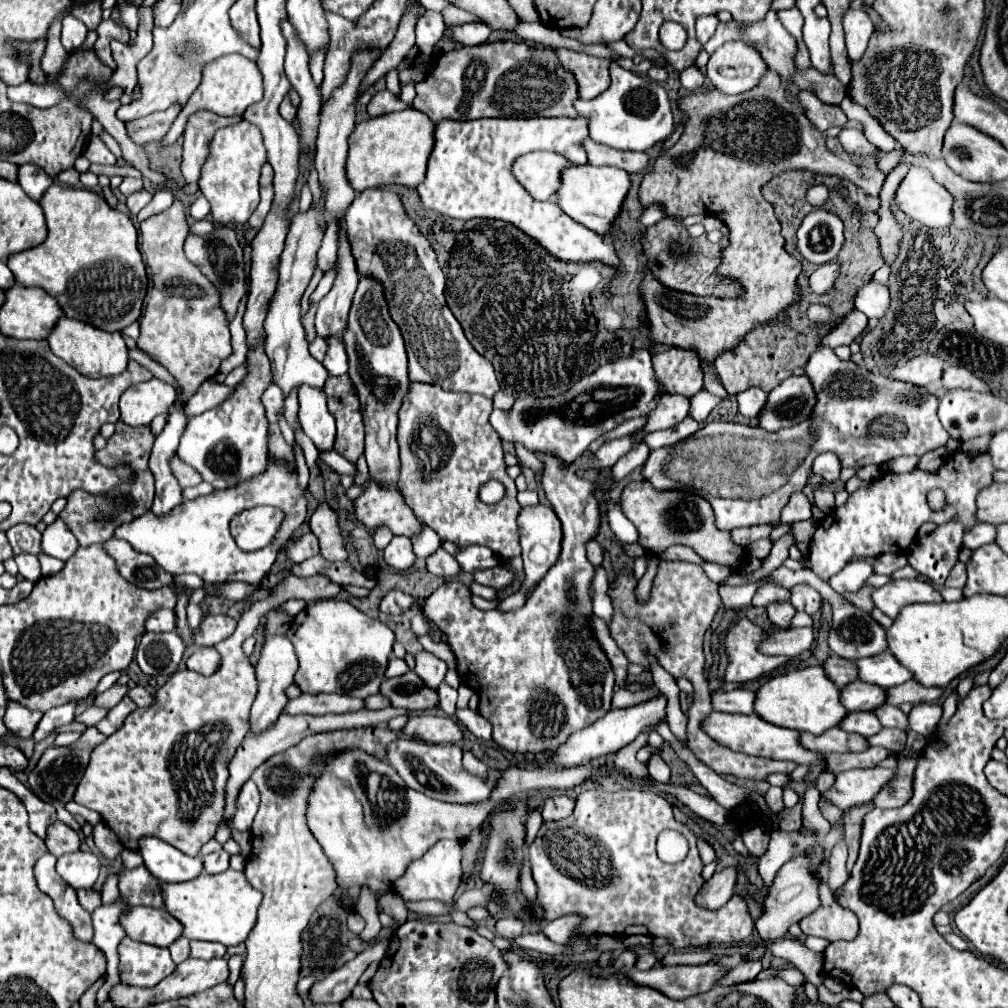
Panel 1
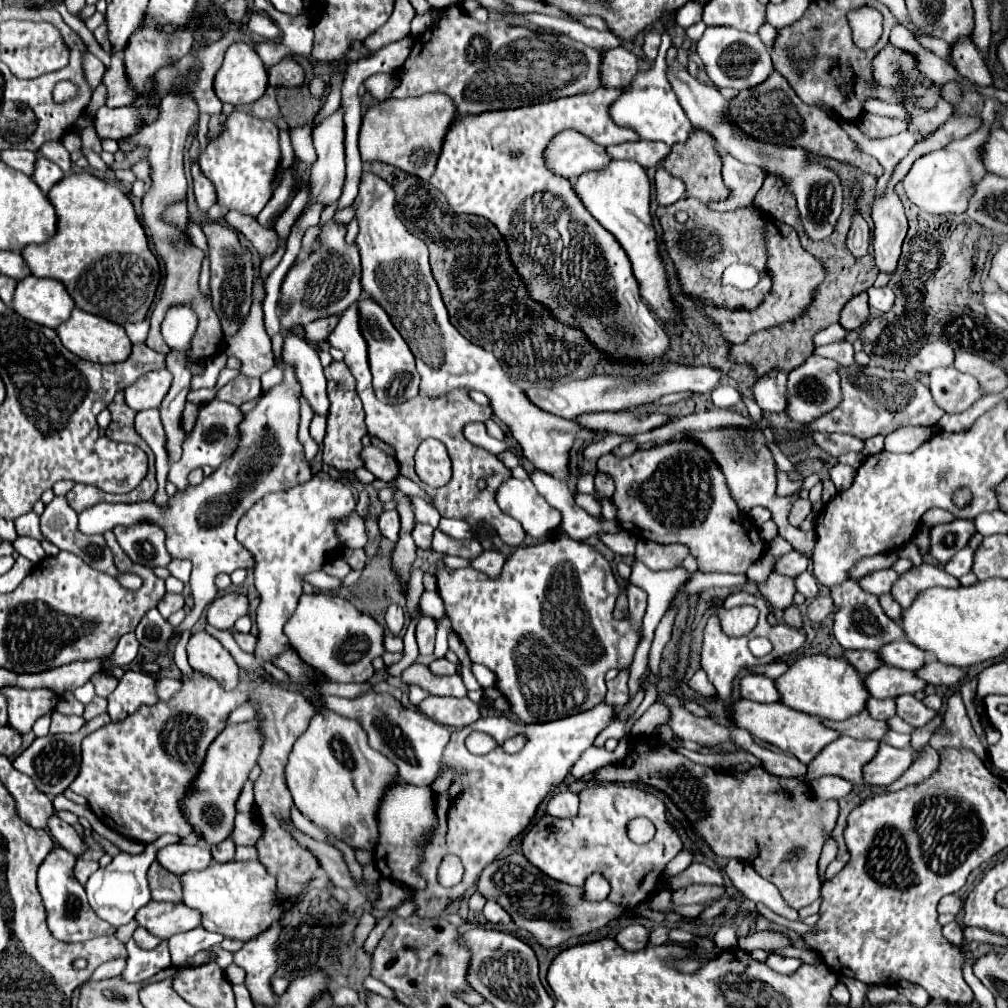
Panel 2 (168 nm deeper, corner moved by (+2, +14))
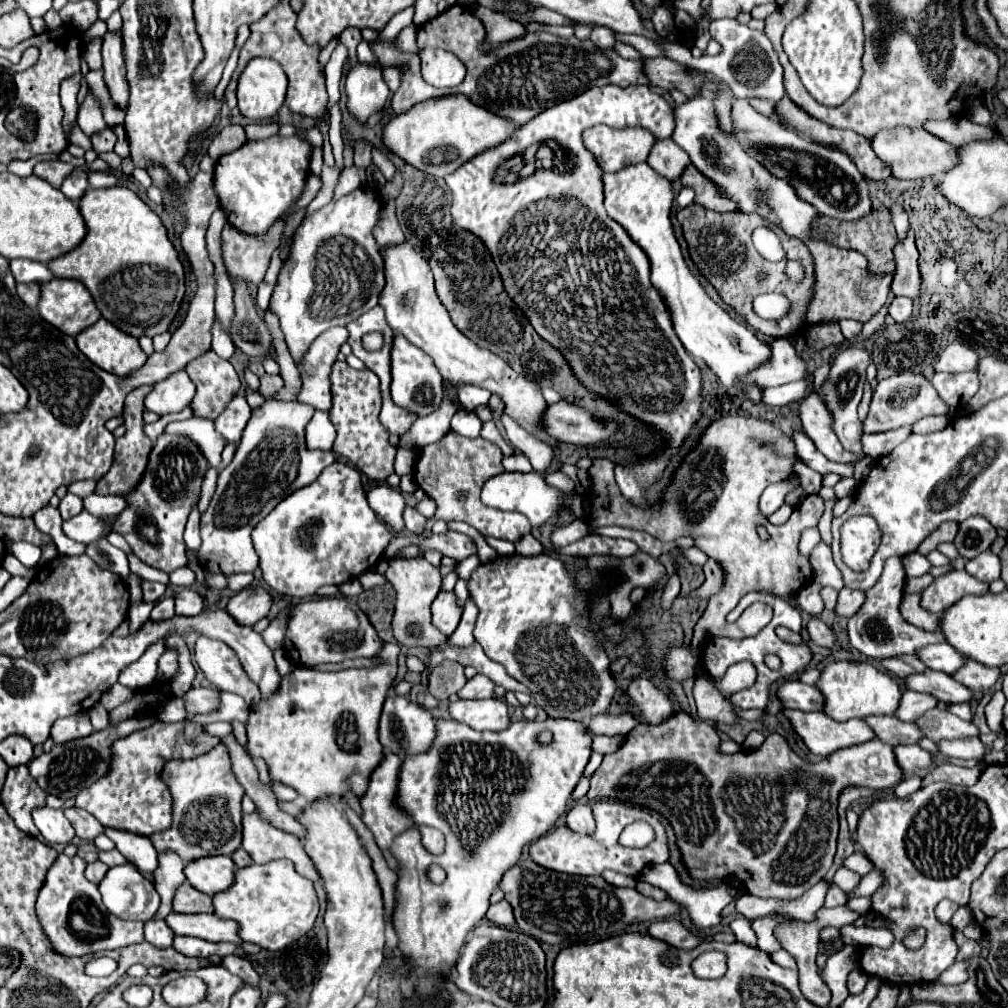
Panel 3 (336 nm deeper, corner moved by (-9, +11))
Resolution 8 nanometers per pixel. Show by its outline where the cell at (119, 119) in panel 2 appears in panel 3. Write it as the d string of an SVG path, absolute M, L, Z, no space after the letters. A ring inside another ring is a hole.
M106 127L106 129L102 129L100 133L94 133L94 135L90 137L90 141L92 141L96 153L106 153L106 151L112 151L112 149L114 149L118 137L116 137L116 133L114 133L110 127Z

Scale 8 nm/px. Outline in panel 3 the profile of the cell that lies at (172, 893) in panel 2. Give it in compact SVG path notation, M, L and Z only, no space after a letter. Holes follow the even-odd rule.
M188 881L182 883L176 893L174 893L174 901L172 901L172 909L176 913L212 913L212 905L210 905L212 897L194 889Z

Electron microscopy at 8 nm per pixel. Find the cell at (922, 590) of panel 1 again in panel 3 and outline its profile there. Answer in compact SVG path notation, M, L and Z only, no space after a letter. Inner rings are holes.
M948 571L942 573L930 583L922 593L920 593L920 605L930 611L940 615L946 607L950 607L954 601L958 601L964 595L984 595L988 593L988 585L982 581L976 581L970 577L966 571Z

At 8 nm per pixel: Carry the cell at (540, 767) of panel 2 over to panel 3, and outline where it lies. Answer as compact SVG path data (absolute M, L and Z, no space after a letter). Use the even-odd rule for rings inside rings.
M440 719L440 721L438 721L438 741L434 743L434 749L430 749L428 753L422 753L422 757L408 757L408 759L402 763L400 785L398 785L398 791L400 791L400 793L398 793L398 803L400 803L400 807L404 807L408 813L412 813L412 819L414 819L416 827L420 827L420 825L432 825L432 827L440 829L440 831L446 835L446 851L444 851L442 855L432 855L432 853L428 853L428 851L424 849L422 841L420 841L420 831L418 831L416 827L414 827L414 829L408 829L406 833L402 833L402 835L394 841L394 845L392 845L392 853L394 853L394 857L396 857L398 863L400 863L398 885L396 885L396 889L398 889L398 901L396 901L396 911L394 911L394 929L396 929L396 935L398 935L398 949L418 967L420 977L416 979L416 991L422 993L422 995L434 993L434 991L436 991L434 979L440 979L442 975L446 975L446 971L440 971L440 963L452 963L452 965L456 963L458 951L460 951L460 947L464 945L464 939L466 939L468 931L486 915L488 905L490 905L488 899L490 899L492 891L498 887L498 881L502 879L502 875L506 873L506 869L510 869L510 867L520 859L522 849L524 849L528 843L532 843L534 839L538 839L538 837L542 837L544 833L548 833L548 831L552 829L552 825L558 821L558 817L566 813L568 797L572 795L576 783L578 783L580 777L584 775L584 769L586 769L588 759L590 759L590 753L592 753L592 735L590 735L588 727L586 727L584 723L570 721L570 719L564 719L564 721L560 721L560 719L546 719L546 721L514 721L514 723L510 723L506 729L502 729L500 733L496 733L496 731L474 731L474 729L470 729L468 725L462 725L462 723L456 721L456 723L454 723L454 735L452 735L452 731L448 731L448 725L450 725L450 723L446 723L446 721ZM542 729L548 729L548 731L552 731L552 735L554 735L554 741L552 741L548 747L540 747L540 745L536 743L536 733L542 731ZM432 863L440 865L440 867L446 871L446 881L444 881L442 885L434 885L434 883L430 883L428 877L426 877L426 869L428 869L428 865L432 865ZM400 911L406 911L406 913L404 913L404 915L406 915L406 923L404 923L404 925L398 923Z

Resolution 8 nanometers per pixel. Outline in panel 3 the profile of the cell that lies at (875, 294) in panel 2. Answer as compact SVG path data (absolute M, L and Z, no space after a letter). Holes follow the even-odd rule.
M894 297L892 303L888 305L888 315L896 321L896 323L904 323L908 321L912 313L912 301L908 297Z

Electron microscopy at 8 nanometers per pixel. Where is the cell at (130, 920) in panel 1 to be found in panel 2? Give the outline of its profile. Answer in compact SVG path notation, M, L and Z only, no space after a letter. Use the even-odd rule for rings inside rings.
M149 902L143 906L135 920L139 926L147 928L151 934L167 940L173 934L187 932L201 926L201 914L195 908L189 908L181 902Z

